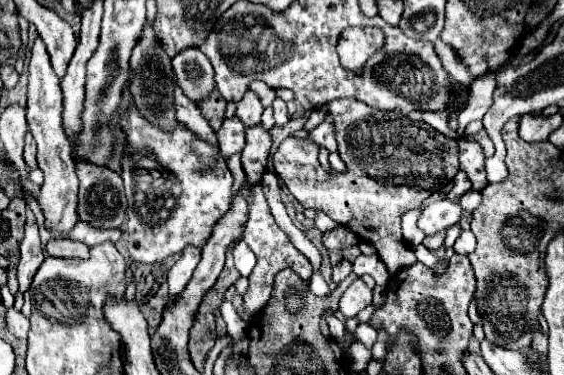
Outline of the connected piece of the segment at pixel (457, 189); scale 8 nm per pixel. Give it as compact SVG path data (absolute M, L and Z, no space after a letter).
M457 172L457 176L455 176L455 186L453 186L453 190L447 194L447 198L449 200L453 200L453 202L457 202L459 200L459 196L461 194L465 194L467 190L471 190L471 184L469 184L469 178L465 176L465 172Z

